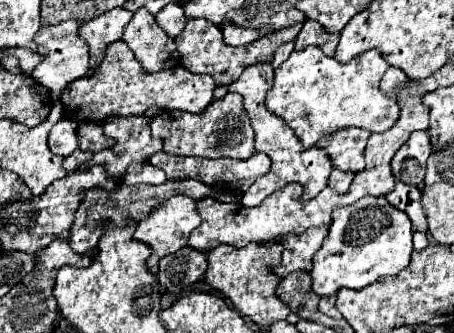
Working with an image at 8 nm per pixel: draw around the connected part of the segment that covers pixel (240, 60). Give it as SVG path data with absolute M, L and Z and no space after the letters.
M190 19L186 23L186 29L176 37L176 47L178 47L180 57L182 57L180 61L188 71L206 73L212 77L226 73L226 75L220 75L220 77L224 77L224 81L220 81L218 85L230 85L240 77L240 73L248 65L258 63L258 47L262 49L262 39L248 45L248 47L228 47L228 45L224 45L222 31L216 25L212 25L210 21L204 21L204 19Z

